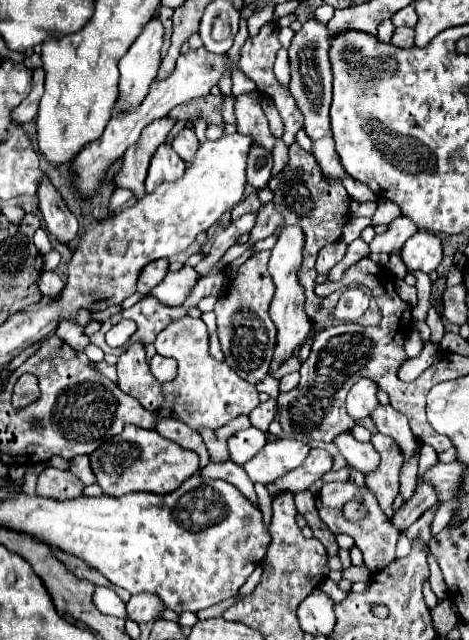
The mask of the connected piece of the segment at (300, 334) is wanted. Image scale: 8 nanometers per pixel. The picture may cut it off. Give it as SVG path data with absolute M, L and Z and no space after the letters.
M284 226L278 238L278 244L272 250L270 256L270 274L274 278L276 284L276 292L274 292L274 300L270 304L270 318L278 328L278 344L276 344L276 352L274 352L274 360L272 360L272 368L276 370L280 368L280 364L284 360L288 360L292 356L292 352L296 350L296 346L308 336L310 332L310 320L304 312L304 286L298 280L298 270L302 266L302 248L304 248L304 232L300 226Z

